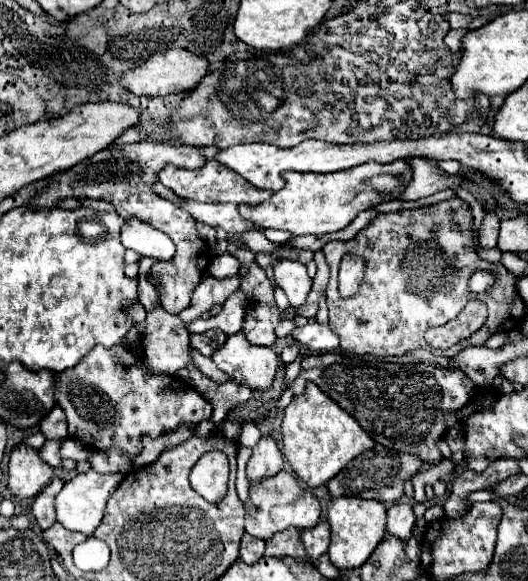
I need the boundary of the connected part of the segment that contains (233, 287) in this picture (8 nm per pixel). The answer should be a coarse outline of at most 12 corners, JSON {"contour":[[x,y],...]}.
{"contour":[[204,277],[192,293],[184,323],[222,305],[240,287],[238,277]]}

